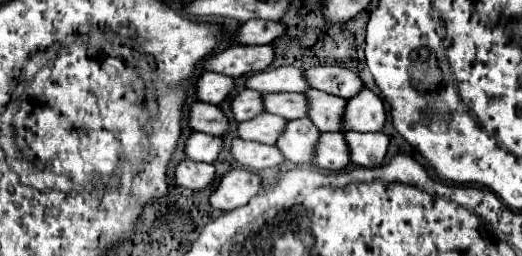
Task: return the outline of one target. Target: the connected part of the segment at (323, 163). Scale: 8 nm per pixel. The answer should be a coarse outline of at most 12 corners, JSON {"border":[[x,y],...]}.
{"border":[[321,133],[315,165],[343,171],[351,151],[343,133]]}

